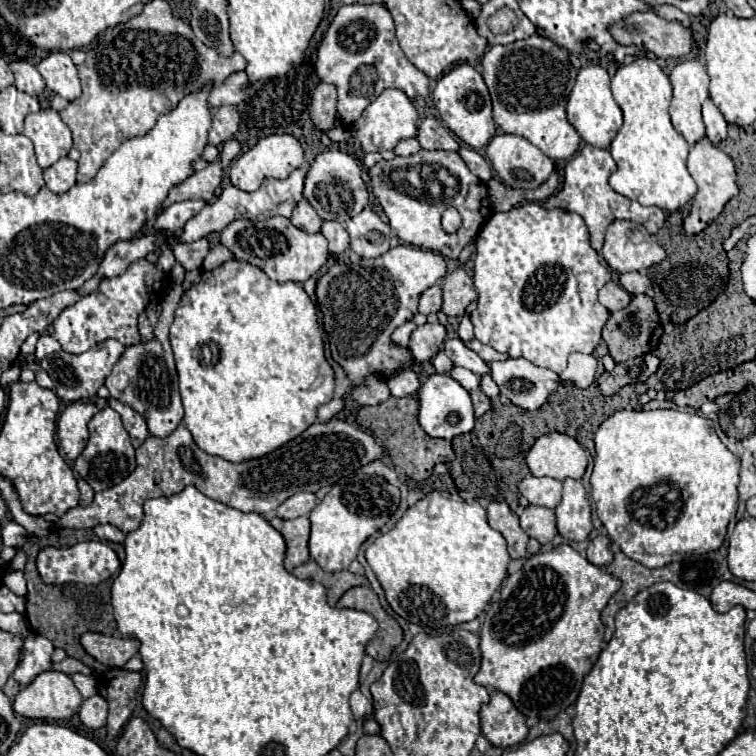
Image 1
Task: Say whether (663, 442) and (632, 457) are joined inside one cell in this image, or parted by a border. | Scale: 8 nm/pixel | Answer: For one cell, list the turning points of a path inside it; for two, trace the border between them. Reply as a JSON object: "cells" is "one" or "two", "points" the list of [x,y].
{"cells":"one","points":[[646,445]]}

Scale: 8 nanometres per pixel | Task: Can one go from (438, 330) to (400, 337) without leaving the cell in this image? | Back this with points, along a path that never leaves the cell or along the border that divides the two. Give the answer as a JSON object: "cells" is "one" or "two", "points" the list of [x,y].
{"cells":"two","points":[[408,347],[411,334],[415,331],[417,325]]}

